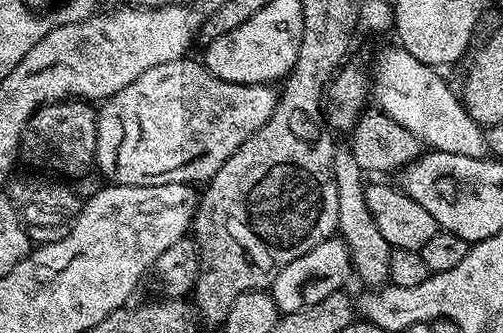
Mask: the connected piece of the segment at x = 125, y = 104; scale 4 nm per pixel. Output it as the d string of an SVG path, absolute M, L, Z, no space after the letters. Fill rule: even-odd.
M193 57L167 61L167 65L155 65L155 69L147 69L131 85L119 89L110 99L100 104L97 114L97 136L95 137L95 149L93 162L96 170L101 170L101 175L110 184L122 187L123 185L135 185L136 187L150 187L151 185L171 185L172 183L187 183L190 185L208 184L215 173L224 163L242 147L252 135L261 128L273 115L277 105L278 92L272 86L263 83L232 83L215 77L206 69L204 62L193 60Z

